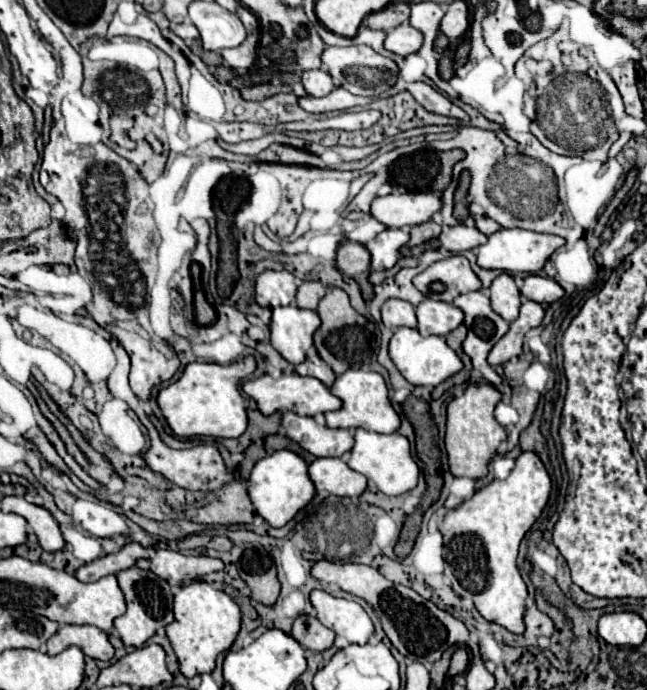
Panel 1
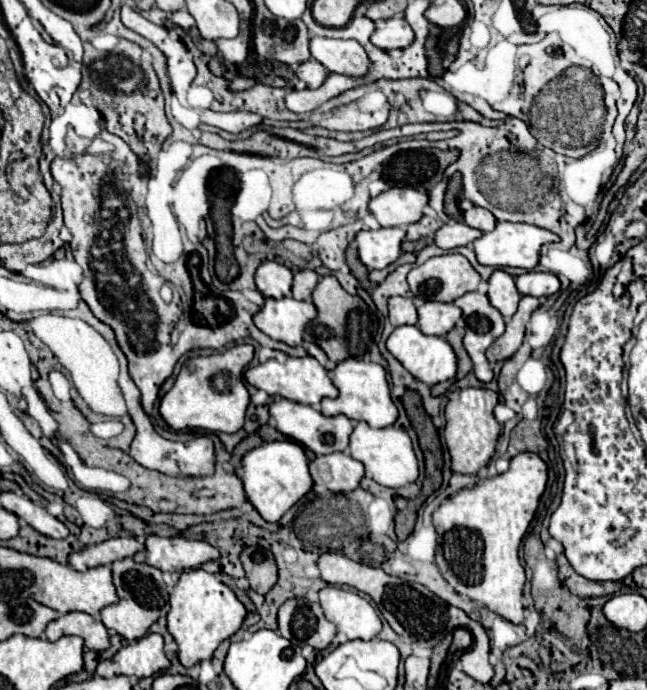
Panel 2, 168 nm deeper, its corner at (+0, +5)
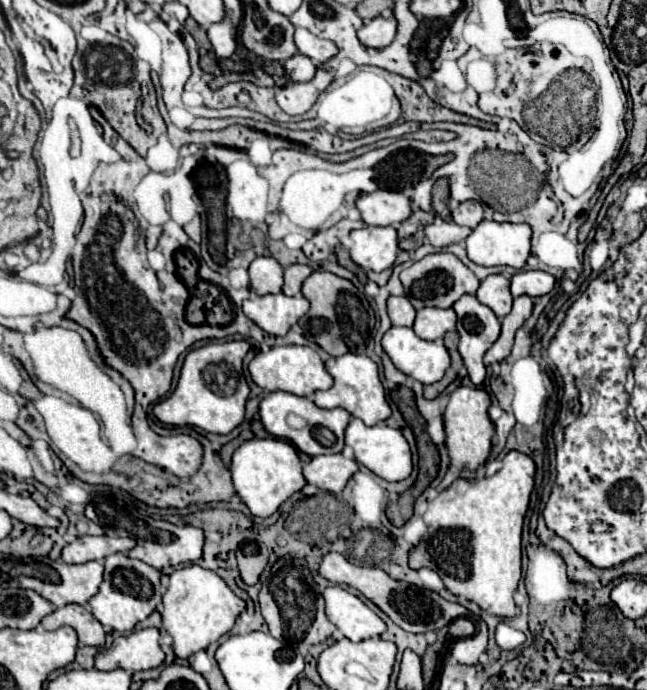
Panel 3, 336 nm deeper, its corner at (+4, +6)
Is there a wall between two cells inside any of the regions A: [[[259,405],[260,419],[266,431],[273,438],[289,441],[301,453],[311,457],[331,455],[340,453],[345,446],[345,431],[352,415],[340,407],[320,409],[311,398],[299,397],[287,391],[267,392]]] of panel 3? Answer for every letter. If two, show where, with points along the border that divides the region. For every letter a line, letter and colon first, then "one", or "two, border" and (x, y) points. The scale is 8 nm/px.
A: one

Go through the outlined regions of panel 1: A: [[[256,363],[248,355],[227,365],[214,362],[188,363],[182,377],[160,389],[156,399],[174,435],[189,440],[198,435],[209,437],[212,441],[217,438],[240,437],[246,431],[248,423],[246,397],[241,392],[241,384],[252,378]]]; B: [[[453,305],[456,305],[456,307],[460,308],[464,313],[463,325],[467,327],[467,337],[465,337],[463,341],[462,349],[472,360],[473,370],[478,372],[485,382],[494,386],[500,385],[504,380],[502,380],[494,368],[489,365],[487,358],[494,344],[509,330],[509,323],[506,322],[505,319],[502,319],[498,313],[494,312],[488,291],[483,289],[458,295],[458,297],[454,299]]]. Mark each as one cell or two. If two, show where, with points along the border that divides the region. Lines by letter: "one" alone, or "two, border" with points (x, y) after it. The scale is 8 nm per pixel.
A: one
B: one

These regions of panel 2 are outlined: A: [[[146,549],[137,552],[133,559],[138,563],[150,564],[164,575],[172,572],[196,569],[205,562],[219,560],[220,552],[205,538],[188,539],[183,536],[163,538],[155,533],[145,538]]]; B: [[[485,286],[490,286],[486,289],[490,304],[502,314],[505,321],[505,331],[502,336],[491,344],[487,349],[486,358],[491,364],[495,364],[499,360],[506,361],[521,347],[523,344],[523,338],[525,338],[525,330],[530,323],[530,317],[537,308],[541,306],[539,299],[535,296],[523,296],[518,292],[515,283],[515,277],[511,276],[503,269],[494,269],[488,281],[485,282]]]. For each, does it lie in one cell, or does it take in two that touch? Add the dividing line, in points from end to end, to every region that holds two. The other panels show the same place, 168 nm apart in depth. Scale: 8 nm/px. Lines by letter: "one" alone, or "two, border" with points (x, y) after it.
A: one
B: two, border (523, 296), (519, 300), (515, 312), (505, 323)

